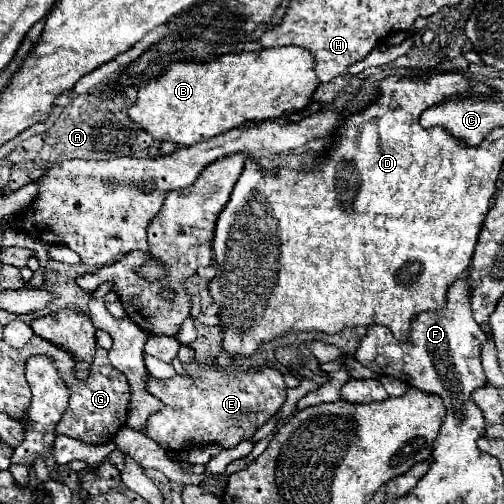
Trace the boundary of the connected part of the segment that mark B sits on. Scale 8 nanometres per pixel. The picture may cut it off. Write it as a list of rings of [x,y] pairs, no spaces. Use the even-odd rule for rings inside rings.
[[[282,46],[282,48],[272,48],[272,50],[260,50],[260,52],[226,54],[226,56],[218,58],[218,60],[212,60],[212,62],[172,62],[170,68],[168,68],[162,76],[158,76],[156,80],[150,80],[146,86],[142,86],[142,88],[138,90],[138,100],[136,100],[136,104],[128,110],[128,116],[130,116],[142,130],[146,130],[148,134],[152,134],[154,140],[160,140],[160,142],[176,142],[178,146],[192,146],[192,144],[196,144],[198,140],[212,138],[212,136],[216,136],[216,134],[220,134],[220,132],[226,132],[226,130],[236,128],[236,126],[242,126],[242,124],[246,124],[246,122],[276,120],[276,118],[280,118],[280,116],[288,116],[288,114],[292,114],[292,112],[300,112],[300,110],[304,110],[304,98],[302,98],[304,94],[302,94],[300,90],[294,90],[294,94],[292,94],[292,88],[310,86],[310,88],[312,88],[312,94],[314,94],[314,90],[318,88],[318,84],[320,84],[320,80],[318,80],[316,74],[314,74],[314,60],[312,60],[312,56],[310,56],[304,48],[298,48],[298,46]]]

